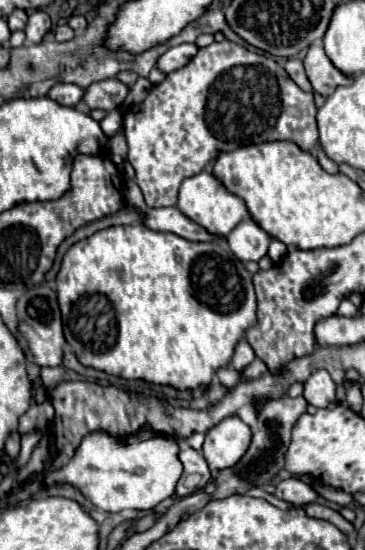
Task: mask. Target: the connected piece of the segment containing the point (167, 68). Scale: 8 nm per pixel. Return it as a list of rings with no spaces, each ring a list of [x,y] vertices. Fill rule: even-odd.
[[[185,43],[185,45],[177,45],[177,47],[171,47],[165,55],[159,57],[157,61],[157,67],[163,71],[163,73],[171,73],[171,71],[177,71],[181,67],[185,67],[195,55],[197,55],[199,47],[195,43]]]

